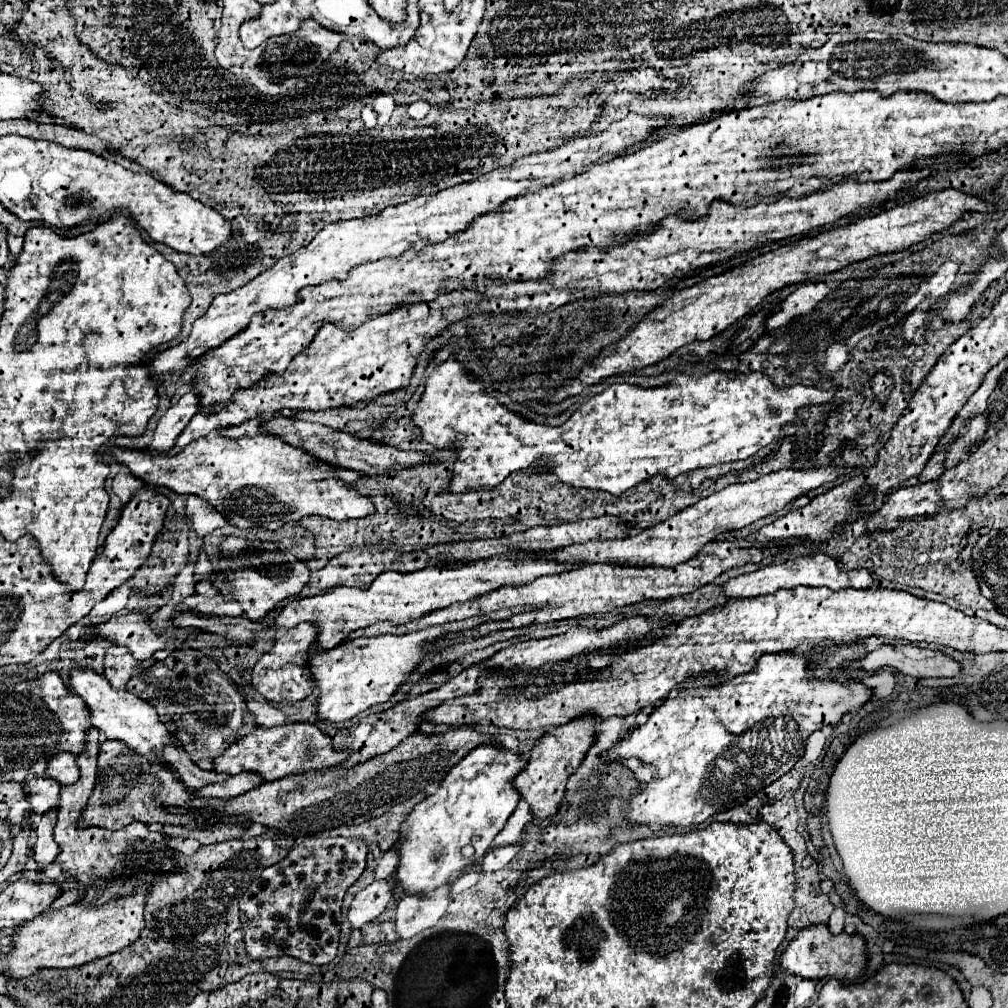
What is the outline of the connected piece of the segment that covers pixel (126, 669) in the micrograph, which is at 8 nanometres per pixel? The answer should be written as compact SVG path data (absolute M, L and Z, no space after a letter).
M111 645L105 651L105 677L115 689L121 689L127 685L127 681L135 675L141 673L141 663L125 651L125 647L115 647Z

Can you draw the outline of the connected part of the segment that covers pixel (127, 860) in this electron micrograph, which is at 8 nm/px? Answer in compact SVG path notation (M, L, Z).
M89 727L85 735L85 751L77 755L77 765L81 769L79 781L73 785L67 785L61 789L61 805L59 805L59 819L55 825L55 841L59 843L61 853L57 855L55 863L61 865L61 869L67 875L81 875L81 873L99 873L99 879L93 883L97 893L101 895L107 889L109 877L117 875L121 879L135 877L141 879L147 871L151 873L153 879L165 877L165 867L173 859L173 851L167 847L167 837L157 833L155 829L149 829L147 825L131 823L129 827L123 827L119 831L105 831L101 827L93 829L79 829L77 819L81 811L87 805L89 795L93 793L95 787L95 777L97 777L97 753L99 753L99 731L95 727Z

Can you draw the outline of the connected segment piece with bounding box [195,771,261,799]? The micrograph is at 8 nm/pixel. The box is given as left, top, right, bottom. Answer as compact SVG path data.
M239 773L235 777L229 777L223 785L209 785L203 787L201 791L197 791L195 795L199 797L221 797L221 799L231 799L237 795L243 795L247 791L251 791L253 787L261 785L261 777L257 773Z

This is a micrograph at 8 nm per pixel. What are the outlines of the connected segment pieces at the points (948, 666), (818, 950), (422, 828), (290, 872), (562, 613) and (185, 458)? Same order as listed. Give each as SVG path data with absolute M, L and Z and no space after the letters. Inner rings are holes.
M881 645L873 653L861 659L847 661L841 669L849 671L877 671L883 667L893 667L899 673L923 679L923 677L955 677L961 667L951 657L935 649L921 649L915 645Z
M811 925L801 929L797 937L781 953L781 965L805 979L823 979L833 977L841 983L851 983L865 971L865 939L857 933L833 935L827 925Z
M480 745L457 763L435 795L421 801L403 823L399 835L397 883L407 893L429 893L445 885L455 871L463 871L483 857L489 843L505 827L519 803L513 779L527 765L527 759L511 749L498 750L493 745ZM473 845L475 857L465 859L461 849Z
M309 837L299 847L279 861L267 867L259 879L255 879L249 889L239 899L239 917L245 929L245 945L251 959L267 959L277 955L291 955L311 965L327 965L335 959L341 933L341 903L345 891L361 877L367 859L367 845L359 839L329 837L315 839Z
M711 541L707 543L701 553L697 553L697 557L675 565L675 567L617 567L617 565L609 565L609 563L591 563L591 565L583 565L581 569L575 571L567 571L561 575L553 575L553 577L541 577L535 579L531 585L523 585L523 587L501 587L497 591L493 591L493 595L483 595L479 599L467 601L467 603L455 603L453 607L441 609L441 611L433 611L429 615L425 615L423 619L405 623L405 625L393 625L393 623L375 623L373 627L367 629L359 629L355 631L349 639L357 639L357 637L373 637L373 635L385 635L385 633L395 633L395 635L403 635L409 631L419 631L425 629L429 625L443 625L443 623L451 623L451 621L463 621L467 617L477 617L477 615L485 615L491 611L499 611L499 609L511 609L511 607L531 607L531 611L525 611L521 615L511 617L509 621L501 621L501 623L485 623L481 625L481 629L473 629L467 631L463 635L463 639L471 639L471 637L479 637L479 635L489 635L497 629L511 629L511 627L527 627L527 625L535 625L535 623L549 623L549 621L561 621L561 619L575 619L575 617L583 617L583 615L599 615L599 613L609 613L617 607L625 607L625 605L633 605L633 603L641 603L647 599L659 599L659 601L667 601L679 595L687 595L693 593L695 589L713 583L715 577L719 577L721 573L725 573L727 569L733 567L743 567L747 563L761 563L763 559L763 551L755 549L755 547L739 547L733 541Z
M259 433L241 439L203 437L189 443L175 457L123 449L115 449L111 455L147 485L167 487L181 495L197 495L209 501L215 509L225 507L225 519L239 529L265 527L275 531L285 523L297 523L307 515L345 521L375 513L375 505L369 497L333 475L333 465L317 459L301 447L283 443L277 435Z

